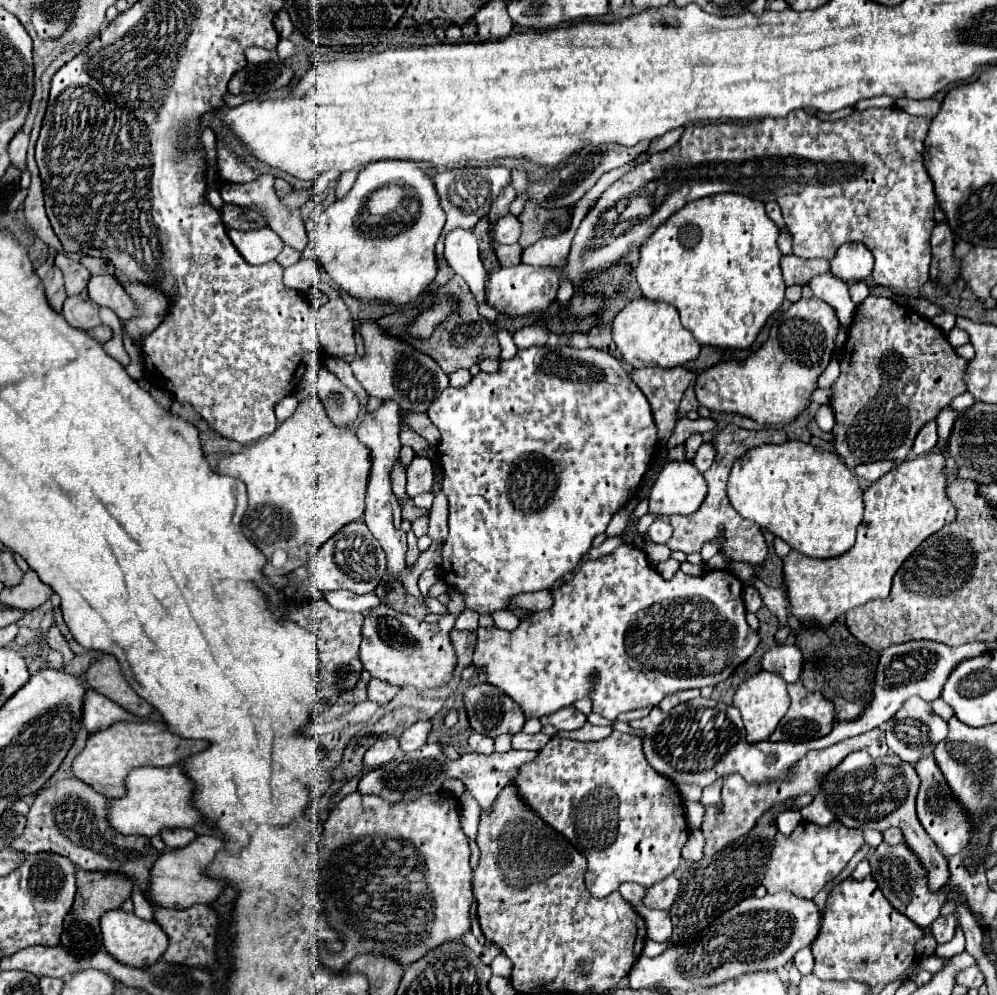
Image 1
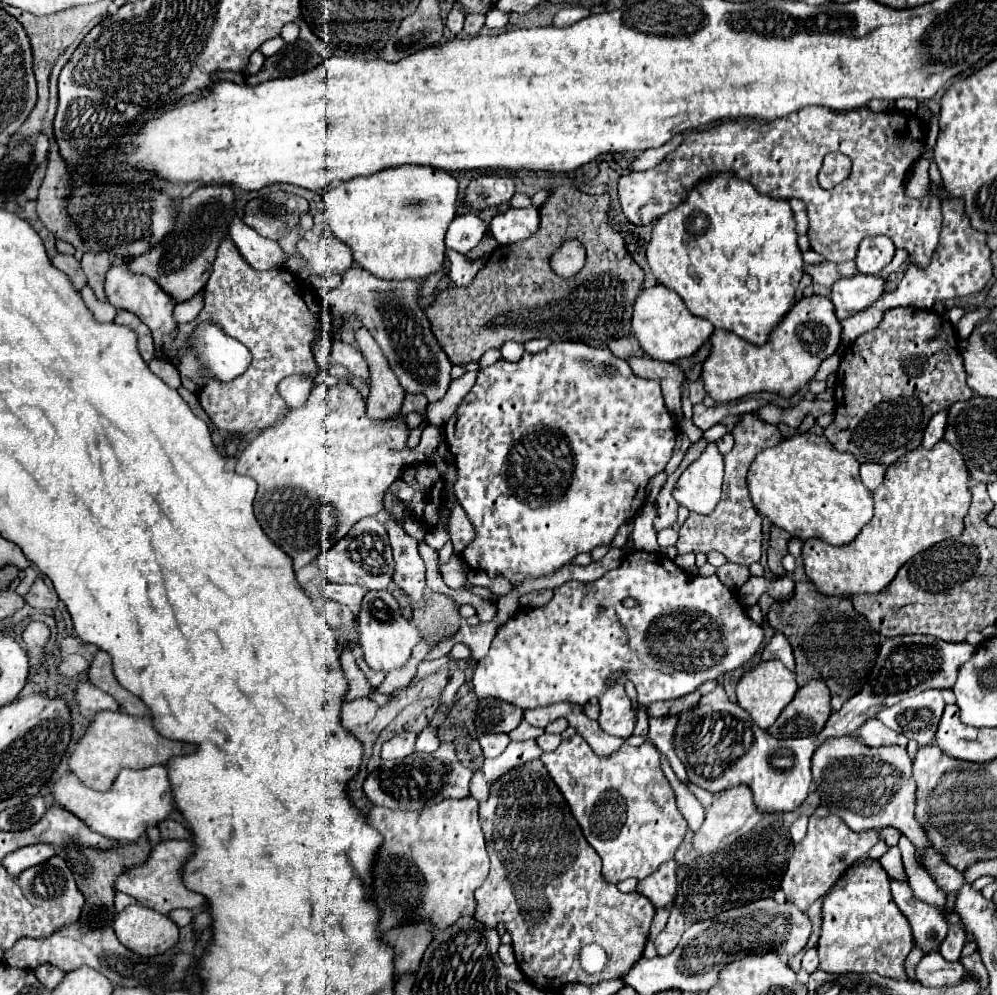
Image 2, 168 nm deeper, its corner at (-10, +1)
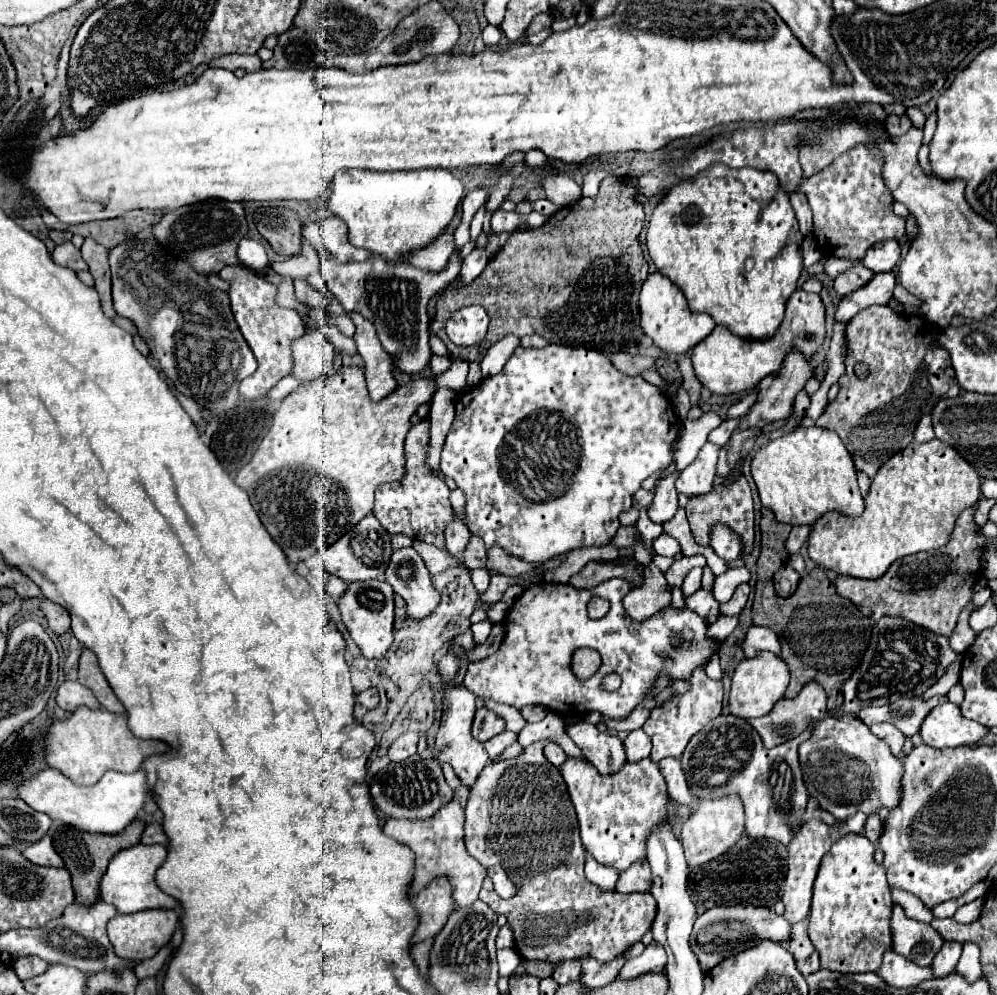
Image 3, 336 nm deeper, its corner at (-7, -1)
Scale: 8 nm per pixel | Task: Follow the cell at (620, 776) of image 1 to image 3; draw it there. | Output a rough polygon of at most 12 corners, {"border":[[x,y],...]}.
{"border":[[567,758],[583,846],[623,872],[667,818],[657,764]]}

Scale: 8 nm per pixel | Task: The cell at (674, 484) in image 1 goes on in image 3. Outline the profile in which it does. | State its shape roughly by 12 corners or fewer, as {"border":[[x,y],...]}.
{"border":[[707,442],[679,474],[677,492],[707,494],[713,488],[719,446]]}

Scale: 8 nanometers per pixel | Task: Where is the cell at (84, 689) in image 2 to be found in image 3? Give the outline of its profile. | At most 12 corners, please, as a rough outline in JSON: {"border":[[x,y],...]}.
{"border":[[63,682],[57,704],[65,712],[77,706],[101,708],[93,692],[79,682]]}

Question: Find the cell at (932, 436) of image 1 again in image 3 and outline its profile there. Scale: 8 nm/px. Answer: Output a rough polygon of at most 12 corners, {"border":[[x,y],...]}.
{"border":[[923,416],[915,428],[917,442],[935,438],[931,418]]}

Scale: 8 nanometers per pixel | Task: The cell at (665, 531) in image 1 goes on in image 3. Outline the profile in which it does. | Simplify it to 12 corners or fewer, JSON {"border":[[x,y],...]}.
{"border":[[661,534],[653,542],[655,554],[681,554],[675,538]]}

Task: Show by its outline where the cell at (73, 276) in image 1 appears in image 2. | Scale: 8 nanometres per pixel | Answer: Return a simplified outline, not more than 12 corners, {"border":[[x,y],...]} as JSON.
{"border":[[106,252],[84,254],[82,270],[100,300],[112,260]]}

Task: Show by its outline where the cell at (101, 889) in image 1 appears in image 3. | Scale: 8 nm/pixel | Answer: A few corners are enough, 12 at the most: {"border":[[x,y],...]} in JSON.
{"border":[[145,822],[119,834],[75,826],[53,832],[53,846],[73,876],[77,902],[99,898],[111,854],[139,844]]}

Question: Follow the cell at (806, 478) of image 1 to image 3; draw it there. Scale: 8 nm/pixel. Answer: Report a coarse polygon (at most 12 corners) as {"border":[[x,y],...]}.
{"border":[[799,426],[751,460],[761,504],[811,524],[865,508],[851,454]]}

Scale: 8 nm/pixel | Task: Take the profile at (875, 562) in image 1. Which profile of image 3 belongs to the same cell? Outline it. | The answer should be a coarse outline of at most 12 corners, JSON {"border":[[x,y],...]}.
{"border":[[941,440],[879,468],[861,516],[827,512],[809,556],[855,578],[937,550],[981,478]]}

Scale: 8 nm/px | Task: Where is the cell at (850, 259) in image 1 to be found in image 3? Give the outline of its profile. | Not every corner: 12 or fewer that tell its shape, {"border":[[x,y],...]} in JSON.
{"border":[[897,240],[873,244],[863,264],[873,272],[891,272],[901,258]]}

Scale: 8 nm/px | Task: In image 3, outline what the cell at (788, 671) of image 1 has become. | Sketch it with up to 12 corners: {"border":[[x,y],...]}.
{"border":[[749,626],[741,650],[751,658],[763,650],[779,654],[771,628]]}

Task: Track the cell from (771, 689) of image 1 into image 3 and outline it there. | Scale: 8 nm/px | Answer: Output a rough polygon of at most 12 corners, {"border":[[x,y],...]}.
{"border":[[773,652],[745,658],[733,672],[729,710],[765,716],[789,686]]}

